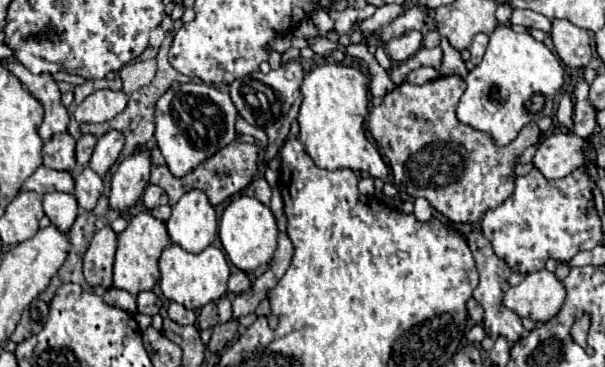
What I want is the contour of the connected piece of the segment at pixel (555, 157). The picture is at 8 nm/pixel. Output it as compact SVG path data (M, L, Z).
M571 132L551 134L539 144L533 164L551 180L563 178L585 164L585 140Z

